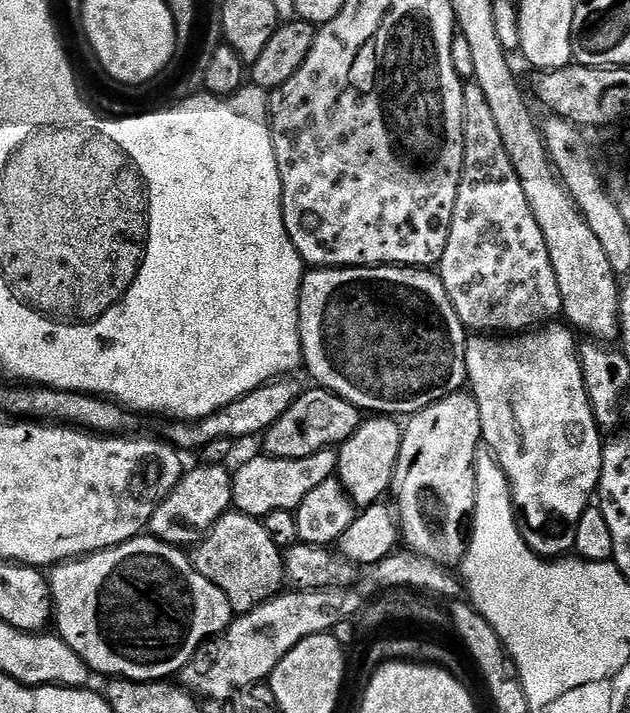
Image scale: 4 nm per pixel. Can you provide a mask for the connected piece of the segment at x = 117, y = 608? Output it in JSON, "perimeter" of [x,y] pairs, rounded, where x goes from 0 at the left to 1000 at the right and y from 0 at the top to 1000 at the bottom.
{"perimeter":[[[224,749],[198,763],[100,787],[81,798],[79,837],[87,885],[148,944],[198,954],[278,950],[305,927],[319,903],[348,892],[368,874],[371,854],[362,849],[359,833],[321,811],[303,784],[286,774],[290,773],[281,764],[257,760],[240,749]]]}

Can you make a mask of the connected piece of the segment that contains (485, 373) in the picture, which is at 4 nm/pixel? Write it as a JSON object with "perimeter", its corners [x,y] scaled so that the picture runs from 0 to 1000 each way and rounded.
{"perimeter":[[[871,452],[849,463],[840,463],[824,468],[806,468],[798,474],[787,468],[756,468],[737,485],[737,501],[740,502],[740,519],[743,520],[743,533],[746,534],[746,548],[754,555],[759,564],[759,575],[762,576],[762,609],[767,621],[778,630],[787,647],[792,648],[794,656],[803,665],[806,686],[813,690],[813,710],[819,715],[822,734],[840,766],[843,766],[844,773],[852,780],[862,780],[865,783],[894,781],[900,776],[895,773],[900,769],[903,773],[910,767],[911,757],[903,750],[905,738],[911,738],[919,732],[921,722],[941,705],[943,691],[952,682],[956,637],[959,635],[959,623],[956,621],[956,616],[952,617],[956,606],[940,579],[940,571],[933,562],[933,548],[927,544],[927,532],[924,530],[924,519],[921,518],[916,494],[917,477],[913,477],[906,468],[910,470],[894,453]]]}

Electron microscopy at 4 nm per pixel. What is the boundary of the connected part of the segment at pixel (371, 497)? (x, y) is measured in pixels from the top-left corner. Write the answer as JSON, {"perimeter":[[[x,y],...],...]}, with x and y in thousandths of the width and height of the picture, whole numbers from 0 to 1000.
{"perimeter":[[[597,581],[589,586],[579,588],[568,597],[568,603],[544,623],[538,624],[533,641],[532,666],[540,675],[540,680],[552,690],[552,697],[567,710],[589,710],[605,700],[603,696],[617,689],[622,682],[622,666],[632,648],[635,635],[635,613],[638,610],[637,596],[629,596],[630,590],[616,581]]]}

